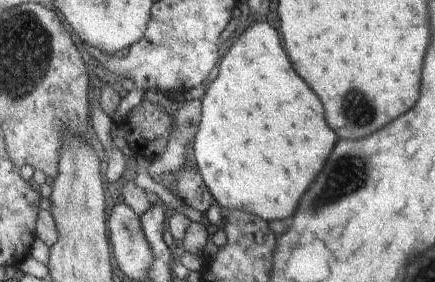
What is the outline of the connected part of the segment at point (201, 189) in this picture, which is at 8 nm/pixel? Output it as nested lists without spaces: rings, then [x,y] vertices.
[[[196,164],[181,168],[179,177],[173,184],[177,188],[176,195],[180,200],[202,213],[205,213],[211,204],[215,204],[214,196],[202,180]]]

